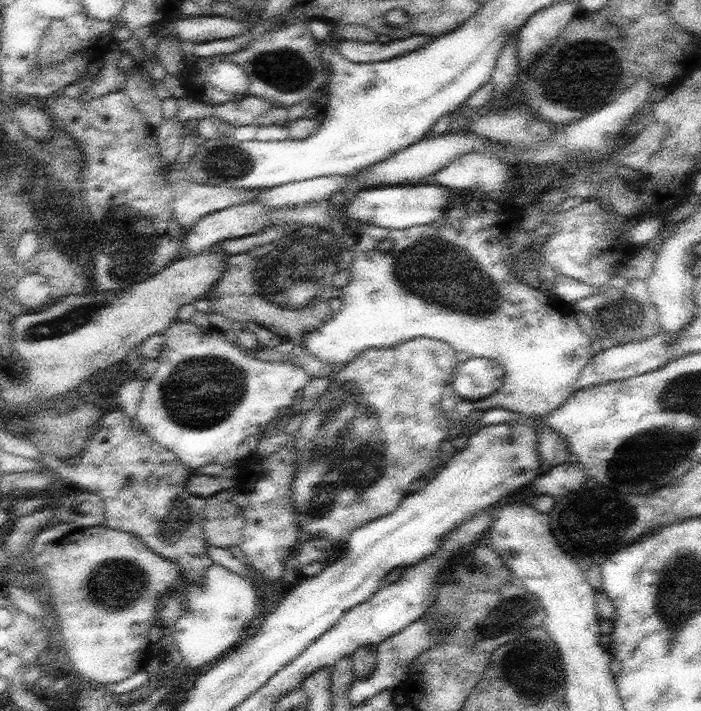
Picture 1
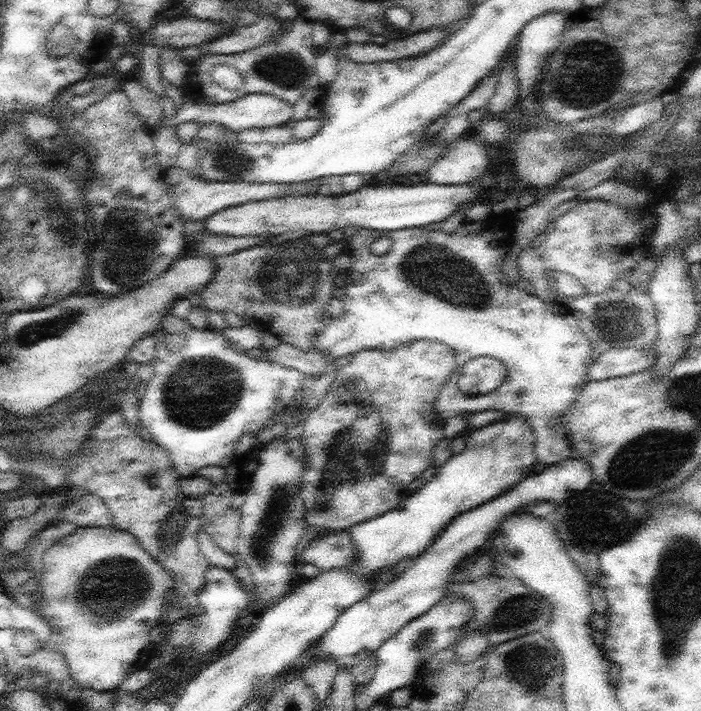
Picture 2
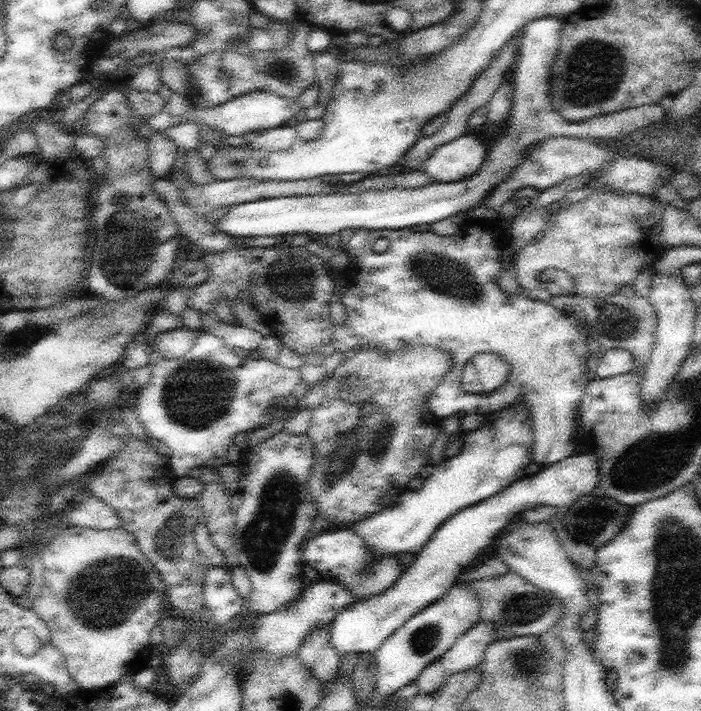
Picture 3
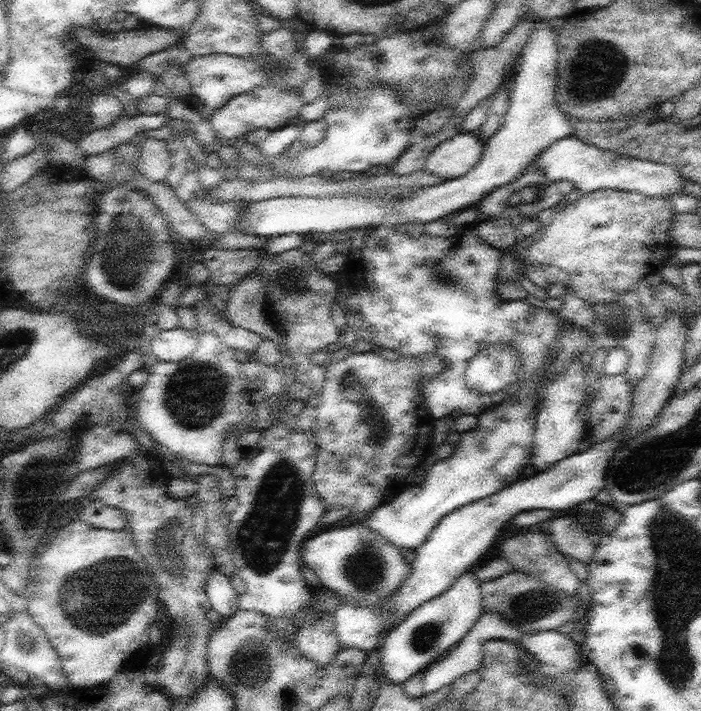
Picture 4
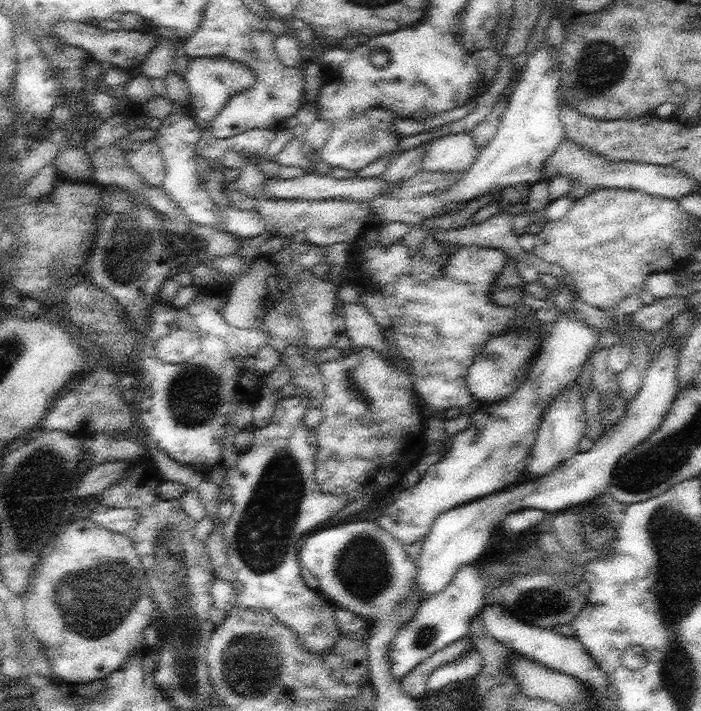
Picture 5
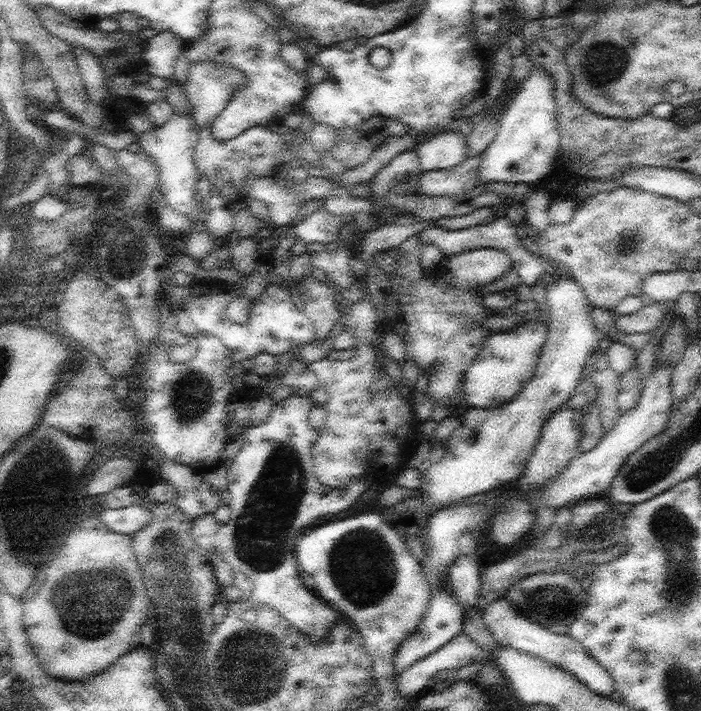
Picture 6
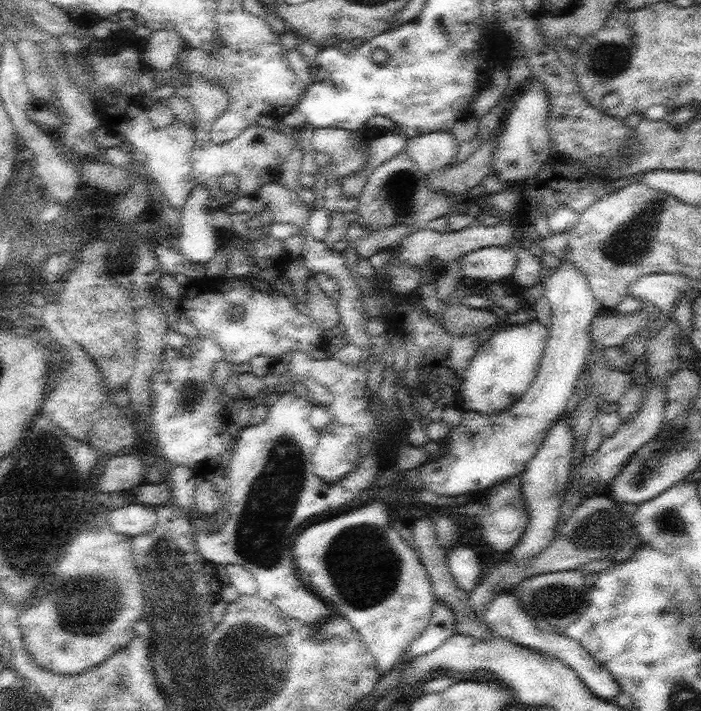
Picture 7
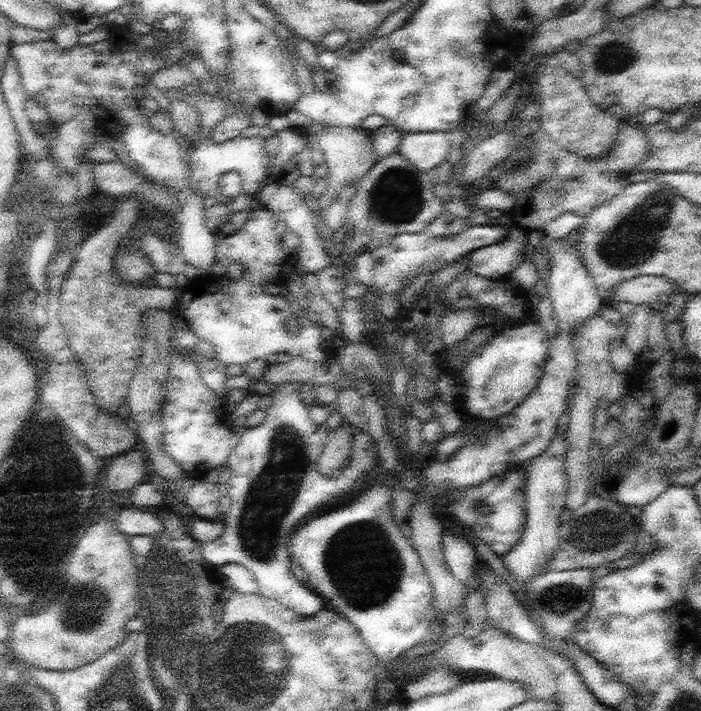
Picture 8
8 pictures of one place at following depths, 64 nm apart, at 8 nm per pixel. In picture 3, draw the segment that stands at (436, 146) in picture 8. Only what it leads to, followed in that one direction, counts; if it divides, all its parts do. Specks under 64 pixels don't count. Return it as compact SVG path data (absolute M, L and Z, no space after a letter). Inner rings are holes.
M464 134L436 148L427 160L425 171L434 183L466 180L482 168L488 156L488 145L489 142L478 136Z

